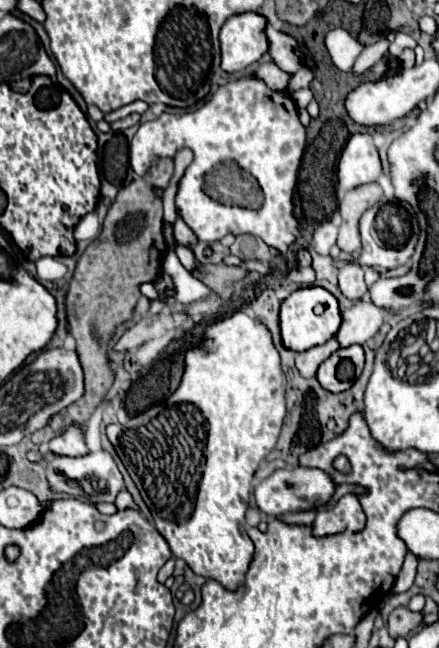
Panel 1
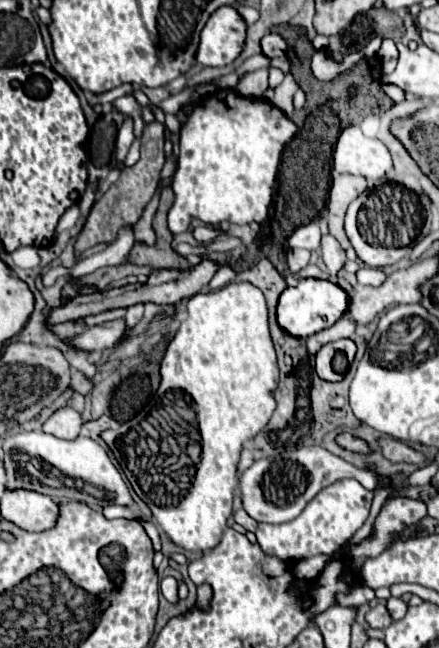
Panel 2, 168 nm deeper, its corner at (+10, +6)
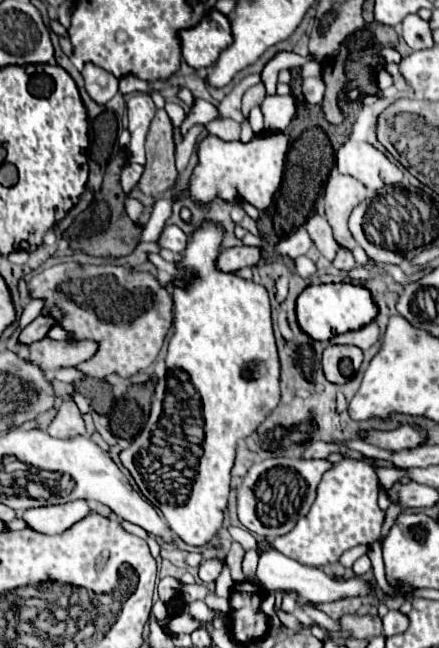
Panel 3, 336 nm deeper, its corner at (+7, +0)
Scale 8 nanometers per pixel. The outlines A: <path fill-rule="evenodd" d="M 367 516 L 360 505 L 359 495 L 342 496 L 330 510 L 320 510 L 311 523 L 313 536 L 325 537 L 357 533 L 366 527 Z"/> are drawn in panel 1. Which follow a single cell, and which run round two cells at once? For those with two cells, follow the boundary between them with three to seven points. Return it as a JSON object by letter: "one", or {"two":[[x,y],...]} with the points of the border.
{"A":"one"}

